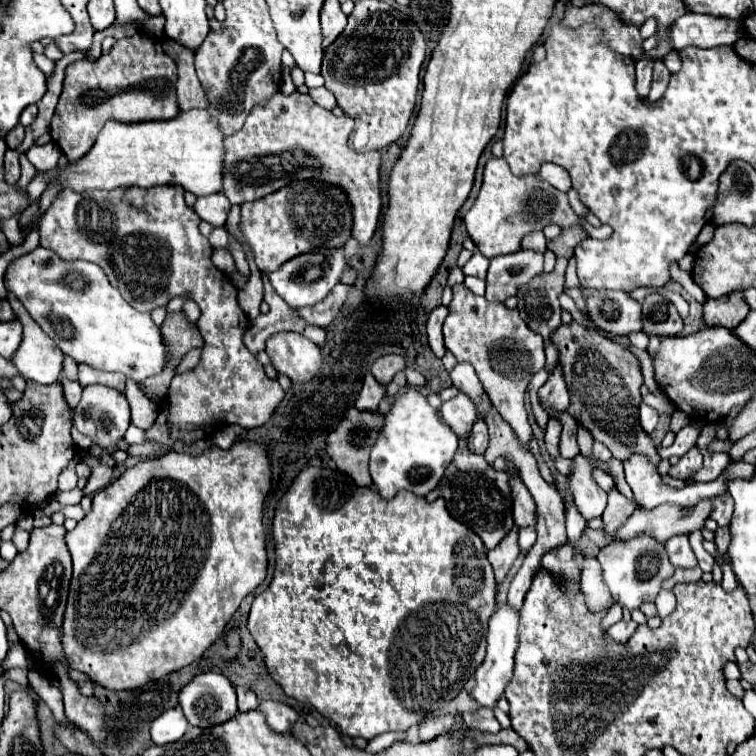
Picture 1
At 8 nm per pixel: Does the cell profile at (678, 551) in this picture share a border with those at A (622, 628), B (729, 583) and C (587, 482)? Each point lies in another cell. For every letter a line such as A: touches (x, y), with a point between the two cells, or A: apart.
A: apart
B: apart
C: apart

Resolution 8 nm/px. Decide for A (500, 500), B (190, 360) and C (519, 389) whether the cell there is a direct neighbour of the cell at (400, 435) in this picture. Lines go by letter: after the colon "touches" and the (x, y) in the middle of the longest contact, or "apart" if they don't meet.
A: touches (449, 462)
B: apart
C: apart

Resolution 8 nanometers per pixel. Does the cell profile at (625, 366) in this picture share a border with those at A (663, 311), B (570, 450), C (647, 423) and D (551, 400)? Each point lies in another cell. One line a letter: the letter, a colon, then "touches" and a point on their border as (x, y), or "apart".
A: apart
B: touches (573, 417)
C: touches (638, 420)
D: touches (566, 386)

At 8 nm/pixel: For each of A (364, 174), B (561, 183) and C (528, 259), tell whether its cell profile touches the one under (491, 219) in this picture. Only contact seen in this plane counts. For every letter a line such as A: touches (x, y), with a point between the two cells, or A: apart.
A: apart
B: touches (551, 184)
C: touches (506, 254)

